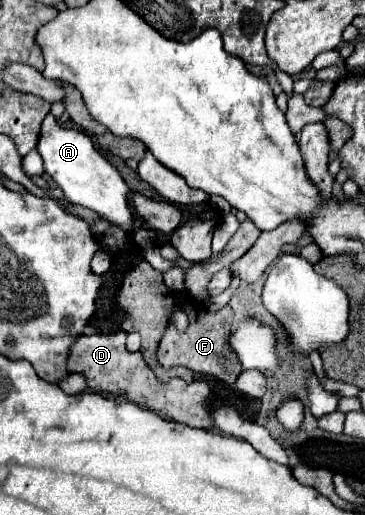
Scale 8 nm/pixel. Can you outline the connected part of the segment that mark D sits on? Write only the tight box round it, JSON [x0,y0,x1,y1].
[68,331,214,429]

